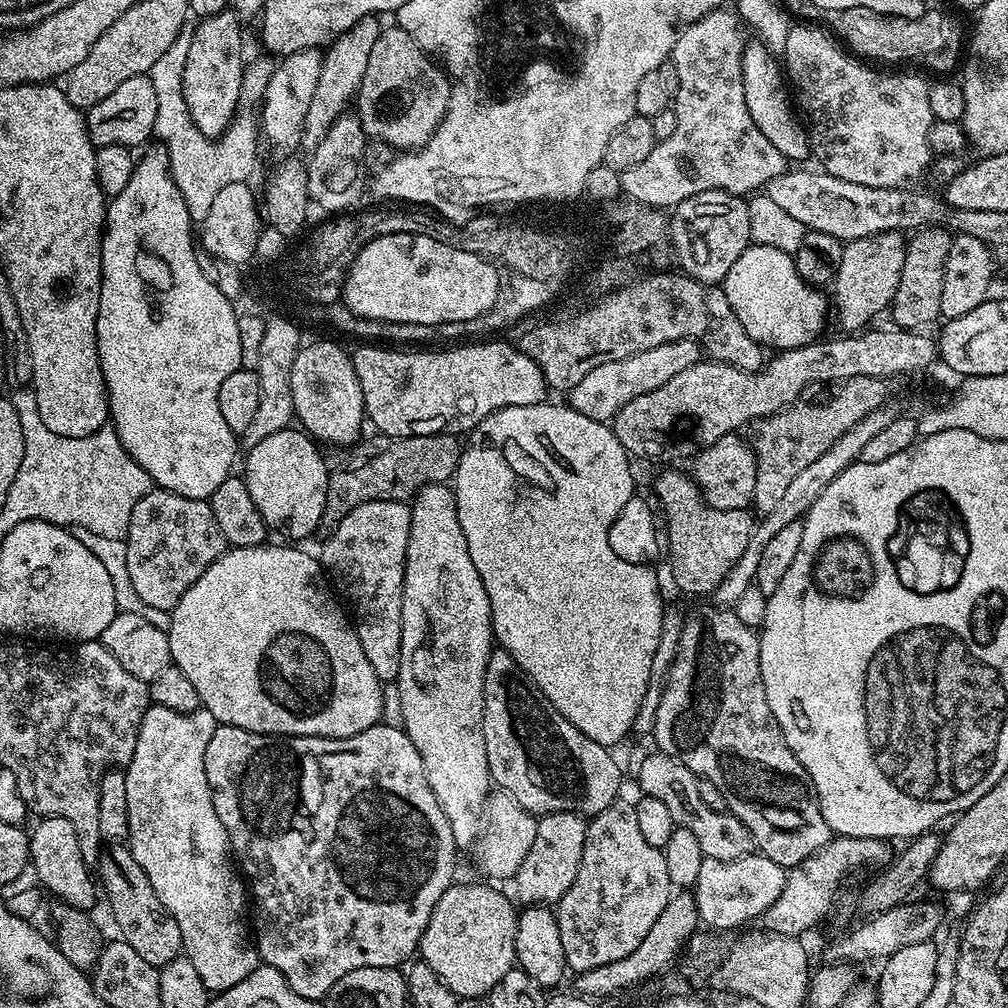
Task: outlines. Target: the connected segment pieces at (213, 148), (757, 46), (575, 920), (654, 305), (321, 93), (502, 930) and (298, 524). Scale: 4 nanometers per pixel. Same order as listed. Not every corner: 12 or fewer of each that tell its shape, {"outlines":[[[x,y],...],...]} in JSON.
{"outlines":[[[197,21],[148,73],[154,134],[195,223],[258,164],[260,103],[280,65],[242,31],[242,87],[218,139],[195,126],[182,87]],[[745,47],[742,78],[754,126],[789,162],[812,141],[777,57]],[[635,803],[588,820],[555,905],[573,973],[618,962],[674,889]],[[660,270],[518,347],[552,390],[678,338],[763,368],[723,287]],[[359,20],[323,53],[300,148],[311,150],[360,91],[382,31]],[[451,884],[419,959],[455,996],[487,997],[516,964],[517,905]],[[296,426],[247,449],[242,479],[273,533],[304,542],[327,467]]]}

